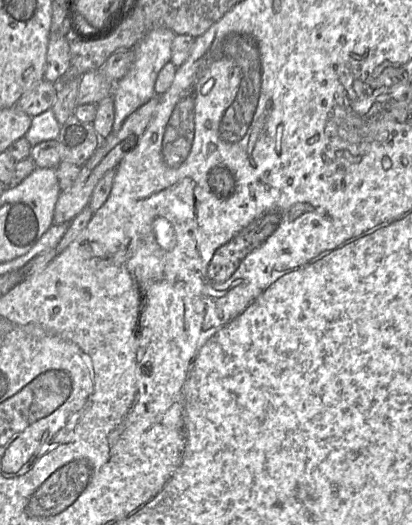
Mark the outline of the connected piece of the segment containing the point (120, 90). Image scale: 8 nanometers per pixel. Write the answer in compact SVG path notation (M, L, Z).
M167 28L150 31L133 47L134 60L128 72L114 83L112 98L114 102L114 123L112 133L120 130L125 119L155 96L156 78L166 63L171 61L171 45L176 34Z

